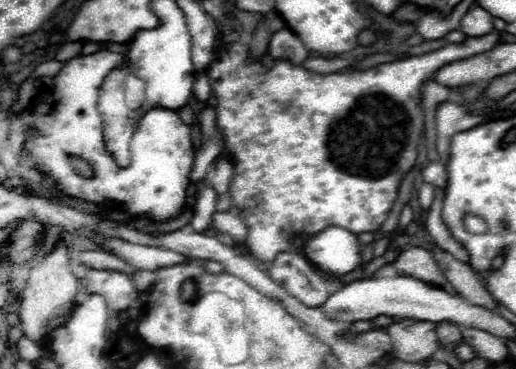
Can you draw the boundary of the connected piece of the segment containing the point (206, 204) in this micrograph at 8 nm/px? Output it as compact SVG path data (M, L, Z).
M204 182L198 184L196 204L194 204L194 216L190 220L190 228L194 232L206 232L206 228L210 226L212 214L216 212L216 198L218 198L218 194L214 192L214 188L206 186Z

